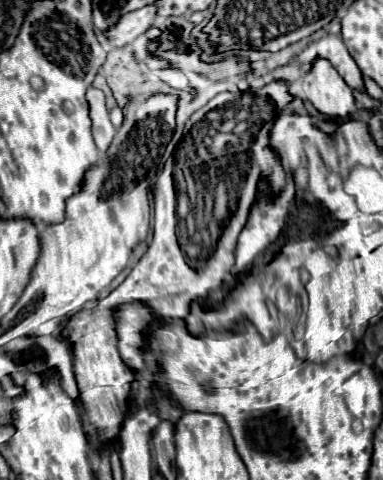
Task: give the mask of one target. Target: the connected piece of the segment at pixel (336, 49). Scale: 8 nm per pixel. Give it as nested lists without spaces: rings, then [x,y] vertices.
[[[327,35],[319,41],[309,43],[299,55],[293,57],[293,63],[297,63],[299,69],[303,73],[307,73],[315,59],[327,59],[351,89],[361,89],[361,91],[365,89],[363,87],[363,75],[361,75],[357,63],[349,55],[349,51],[347,51],[347,47],[339,35]]]

